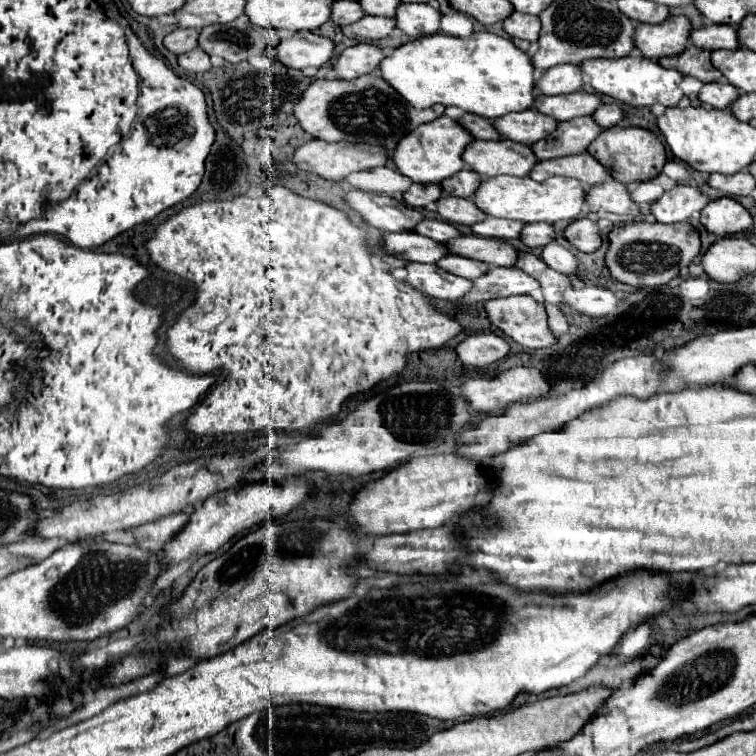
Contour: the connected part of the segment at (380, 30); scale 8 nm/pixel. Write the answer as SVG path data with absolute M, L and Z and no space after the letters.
M364 16L362 20L348 24L342 28L342 34L348 38L356 38L360 42L370 42L370 40L380 40L386 38L392 28L396 26L394 18L382 18L382 16Z

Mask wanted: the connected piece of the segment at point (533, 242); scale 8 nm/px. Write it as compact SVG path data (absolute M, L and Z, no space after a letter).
M526 224L520 232L520 240L524 242L524 246L528 248L544 248L546 244L550 244L556 238L554 234L554 226L552 224Z

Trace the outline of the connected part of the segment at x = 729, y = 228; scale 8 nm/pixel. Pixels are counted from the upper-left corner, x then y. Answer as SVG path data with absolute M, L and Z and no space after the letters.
M734 198L710 200L700 212L700 224L716 236L732 236L752 226L750 212Z

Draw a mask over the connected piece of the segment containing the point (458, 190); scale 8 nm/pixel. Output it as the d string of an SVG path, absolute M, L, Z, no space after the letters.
M460 170L454 176L442 180L440 188L442 188L442 194L450 194L450 196L458 196L458 198L472 198L480 180L482 178L476 172Z

